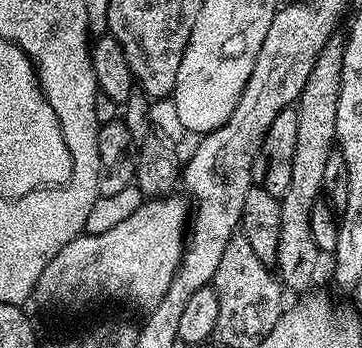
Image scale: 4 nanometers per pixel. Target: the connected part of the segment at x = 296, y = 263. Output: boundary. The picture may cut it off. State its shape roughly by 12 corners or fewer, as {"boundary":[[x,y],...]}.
{"boundary":[[328,40],[297,103],[277,277],[310,291],[313,208],[337,146],[344,43]]}

